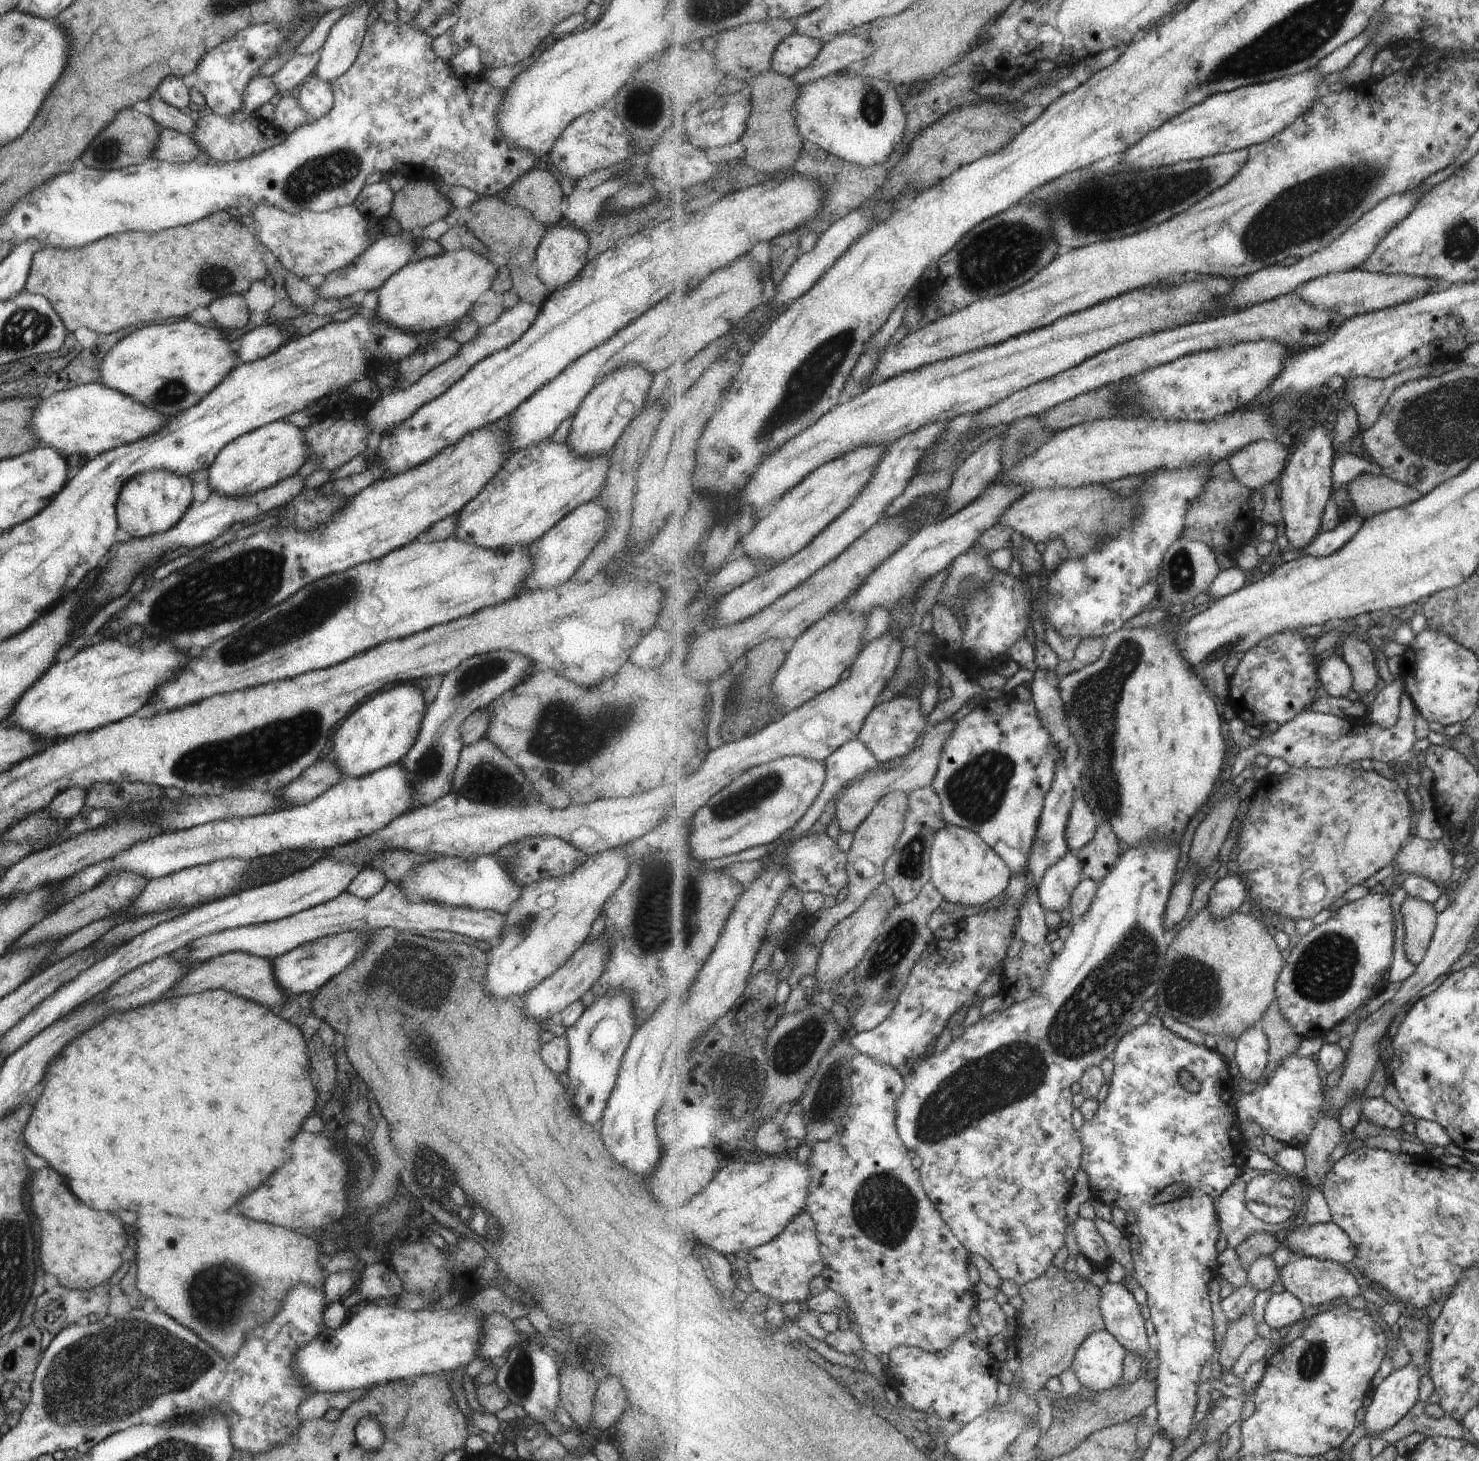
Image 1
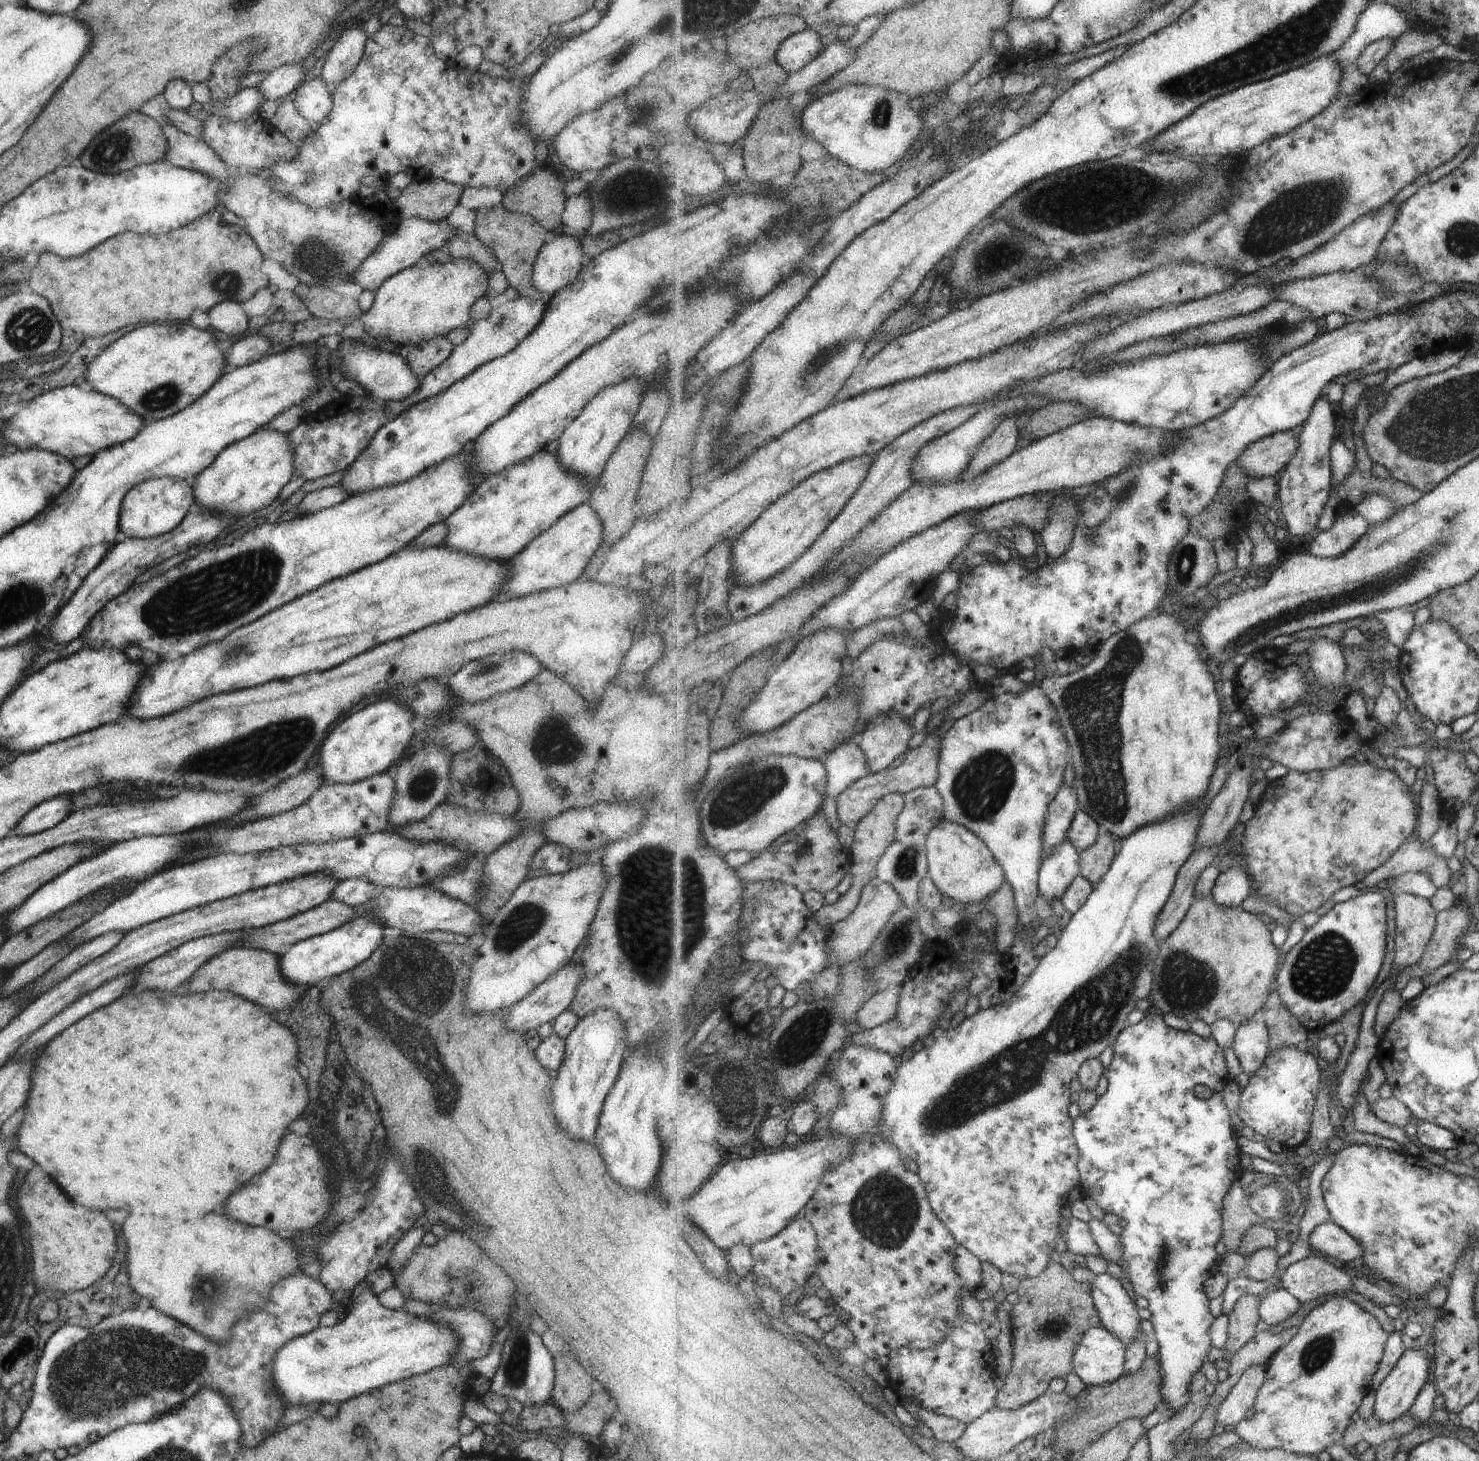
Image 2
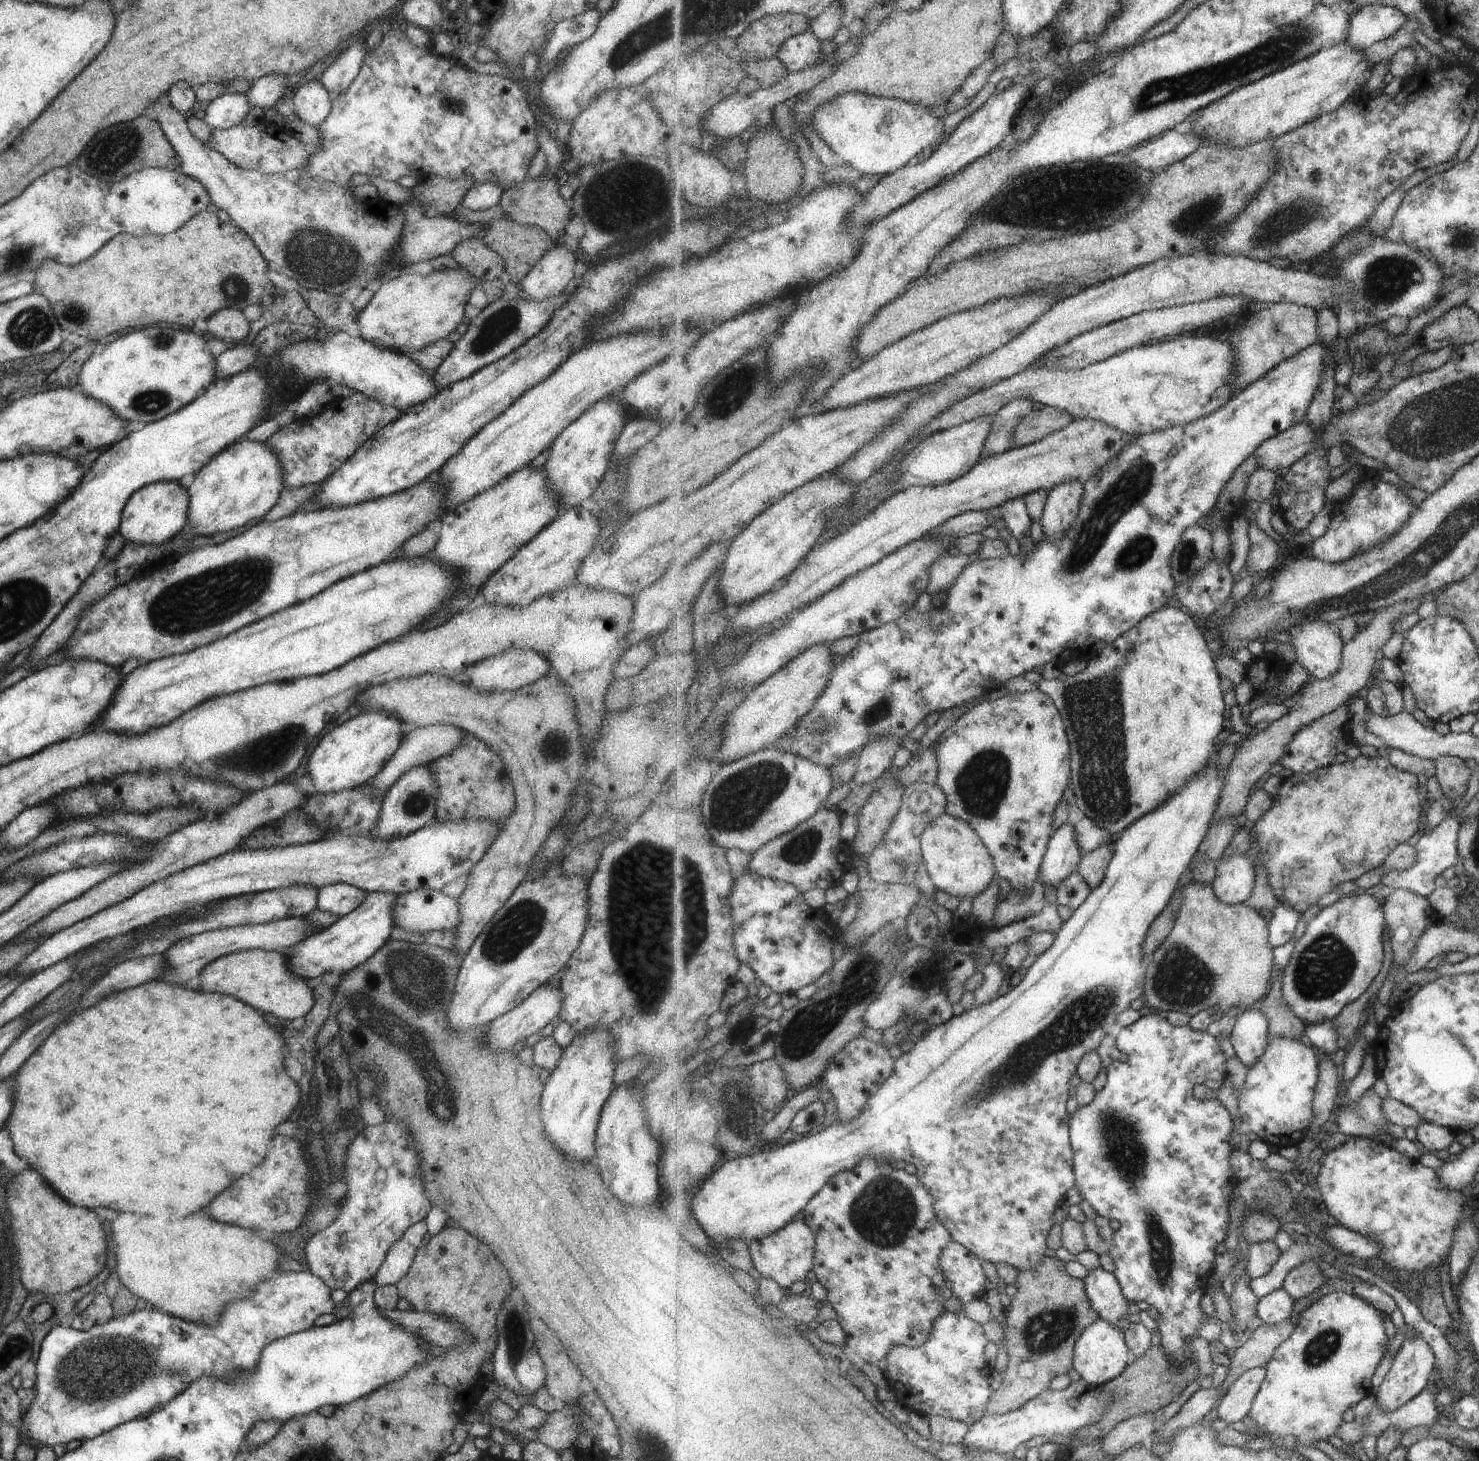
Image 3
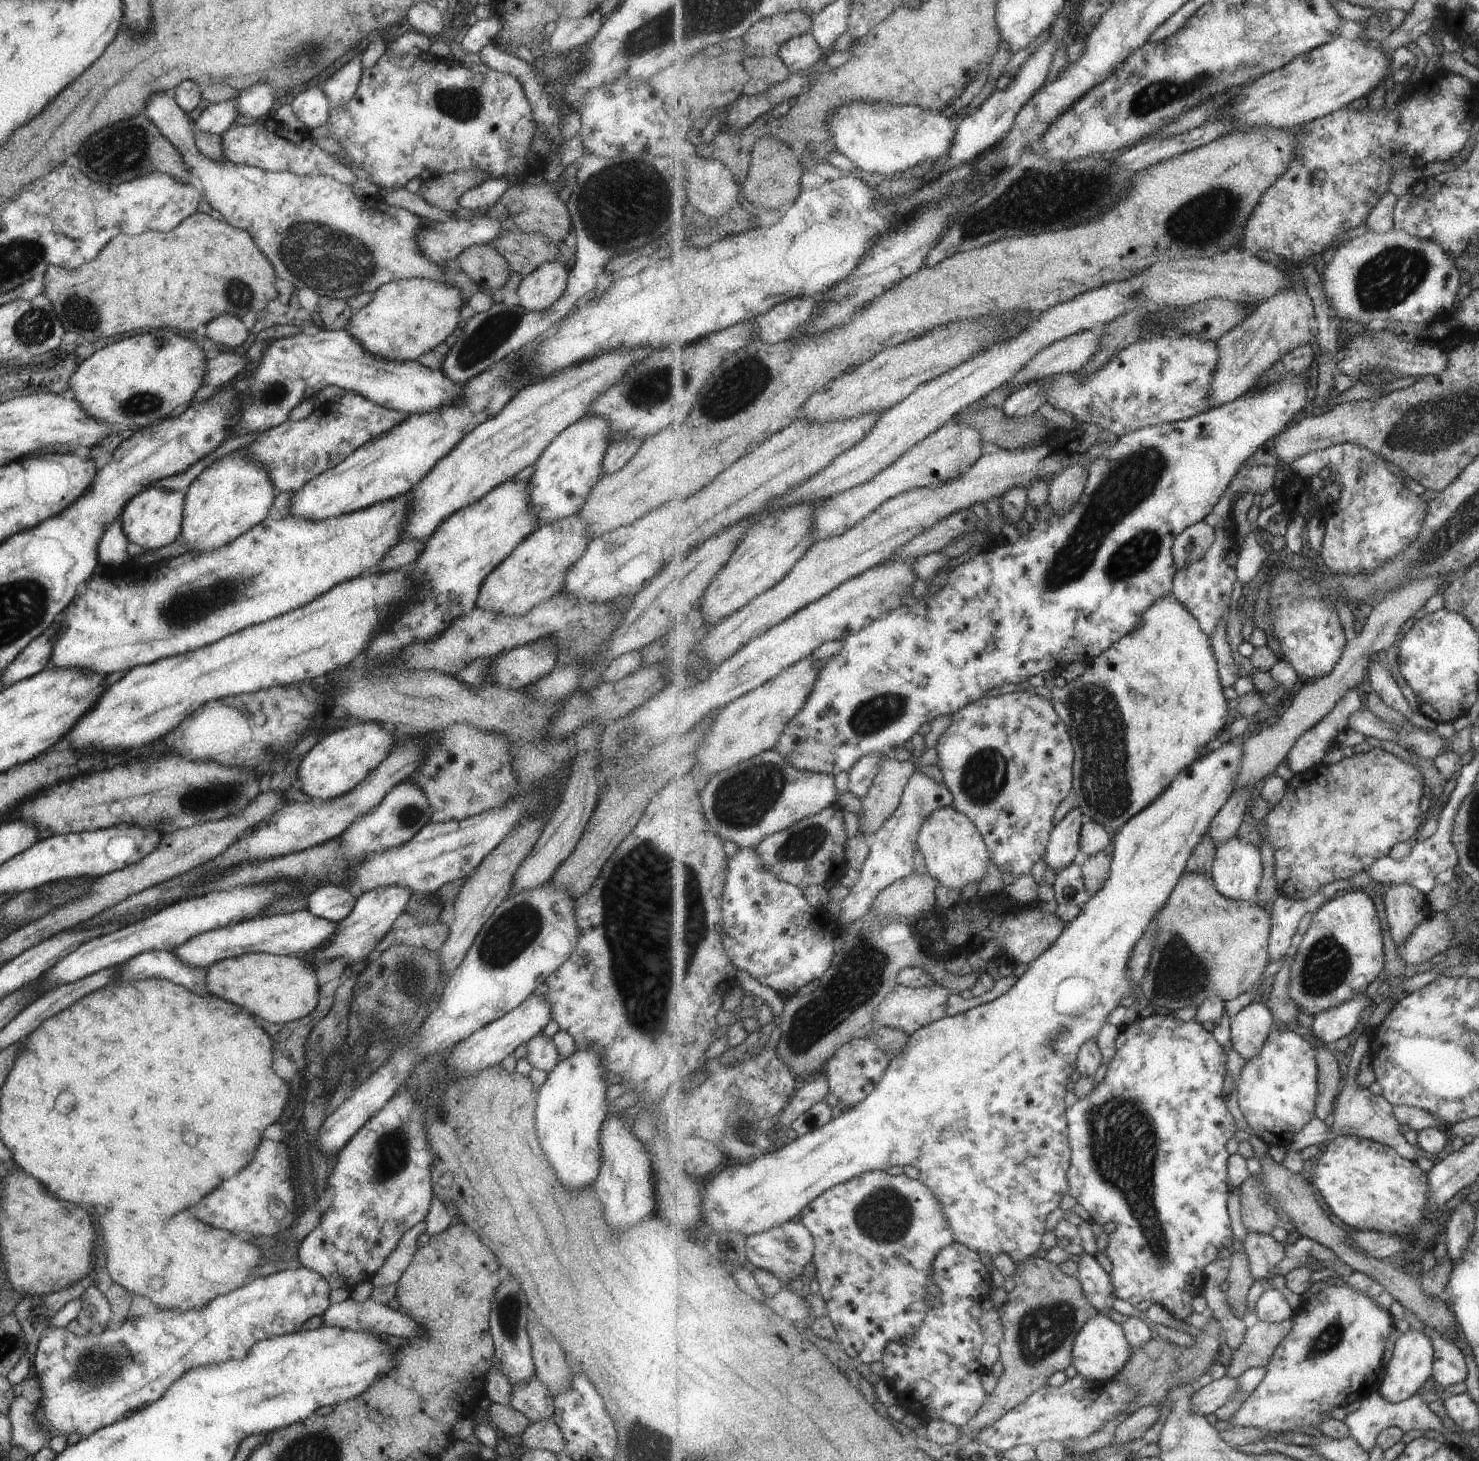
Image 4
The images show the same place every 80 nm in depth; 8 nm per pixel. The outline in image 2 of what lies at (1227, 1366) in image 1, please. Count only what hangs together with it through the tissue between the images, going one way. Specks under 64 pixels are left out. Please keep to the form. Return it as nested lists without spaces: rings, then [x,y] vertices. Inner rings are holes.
[[[1243,1295],[1230,1314],[1227,1327],[1227,1341],[1223,1348],[1224,1358],[1231,1362],[1236,1352],[1241,1350],[1258,1332],[1260,1302],[1257,1295]]]

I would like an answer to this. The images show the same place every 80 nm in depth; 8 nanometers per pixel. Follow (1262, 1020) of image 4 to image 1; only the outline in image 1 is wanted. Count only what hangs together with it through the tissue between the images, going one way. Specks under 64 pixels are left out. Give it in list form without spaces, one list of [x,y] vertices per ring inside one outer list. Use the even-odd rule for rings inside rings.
[[[1261,1026],[1247,1029],[1236,1041],[1235,1059],[1241,1077],[1257,1084],[1270,1061],[1270,1042]]]

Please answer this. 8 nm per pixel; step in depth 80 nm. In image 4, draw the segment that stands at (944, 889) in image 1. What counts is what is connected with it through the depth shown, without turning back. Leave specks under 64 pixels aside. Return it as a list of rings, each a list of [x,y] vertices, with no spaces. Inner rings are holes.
[[[953,806],[939,808],[929,816],[921,828],[918,847],[925,856],[928,872],[933,874],[939,885],[960,892],[967,884],[981,882],[987,876],[991,861],[990,848],[987,847],[975,822],[971,822],[967,814],[959,812]]]

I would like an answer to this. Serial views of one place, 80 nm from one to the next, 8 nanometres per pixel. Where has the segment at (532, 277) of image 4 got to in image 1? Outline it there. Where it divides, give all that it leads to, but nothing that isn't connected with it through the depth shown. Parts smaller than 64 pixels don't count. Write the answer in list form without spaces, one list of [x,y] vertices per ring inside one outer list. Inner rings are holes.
[[[549,226],[540,238],[534,260],[539,279],[551,293],[571,280],[586,263],[587,235],[573,226]]]

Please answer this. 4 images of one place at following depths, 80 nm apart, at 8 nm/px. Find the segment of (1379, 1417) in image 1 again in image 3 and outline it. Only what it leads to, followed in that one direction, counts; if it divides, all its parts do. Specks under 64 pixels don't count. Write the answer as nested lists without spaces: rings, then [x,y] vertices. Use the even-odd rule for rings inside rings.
[[[1418,1336],[1416,1339],[1404,1340],[1378,1393],[1375,1394],[1376,1402],[1379,1402],[1379,1406],[1385,1412],[1403,1408],[1403,1406],[1407,1405],[1407,1402],[1411,1402],[1413,1398],[1416,1398],[1427,1389],[1427,1384],[1431,1380],[1431,1374],[1435,1370],[1435,1364],[1437,1365],[1437,1360],[1434,1351],[1423,1338],[1419,1338]]]

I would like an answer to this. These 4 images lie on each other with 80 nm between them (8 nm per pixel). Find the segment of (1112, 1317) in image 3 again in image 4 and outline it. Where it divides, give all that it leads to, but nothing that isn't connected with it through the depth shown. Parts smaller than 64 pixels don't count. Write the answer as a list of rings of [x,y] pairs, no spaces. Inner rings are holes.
[[[1083,1254],[1077,1260],[1077,1274],[1083,1291],[1091,1300],[1091,1304],[1101,1314],[1107,1312],[1109,1308],[1114,1308],[1115,1288],[1113,1288],[1113,1280],[1110,1274],[1103,1270],[1103,1266],[1097,1262],[1095,1256]]]

